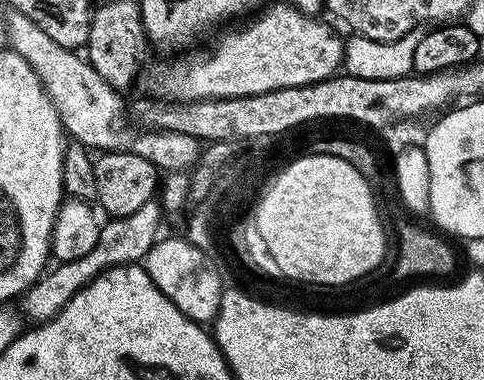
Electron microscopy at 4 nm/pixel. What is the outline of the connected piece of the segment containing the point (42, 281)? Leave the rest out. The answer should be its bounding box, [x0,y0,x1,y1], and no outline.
[21,199,164,324]

